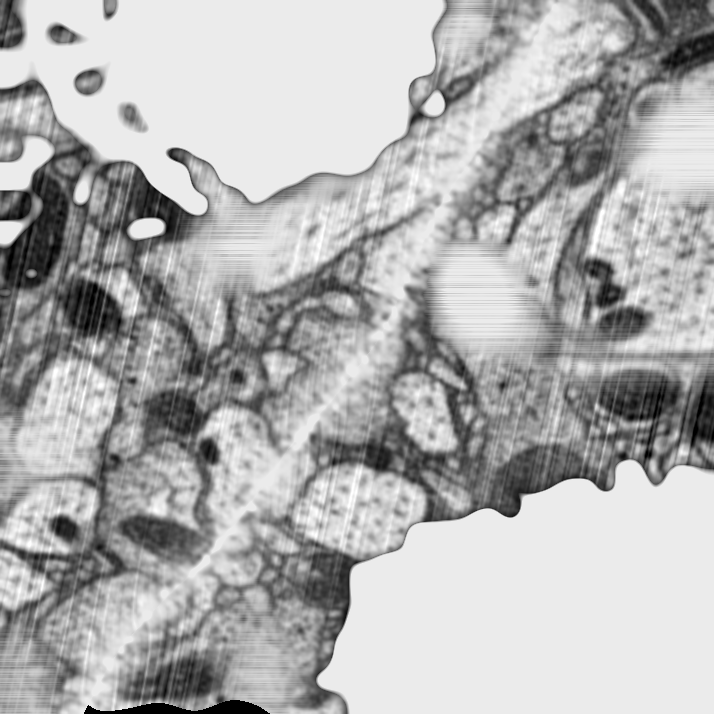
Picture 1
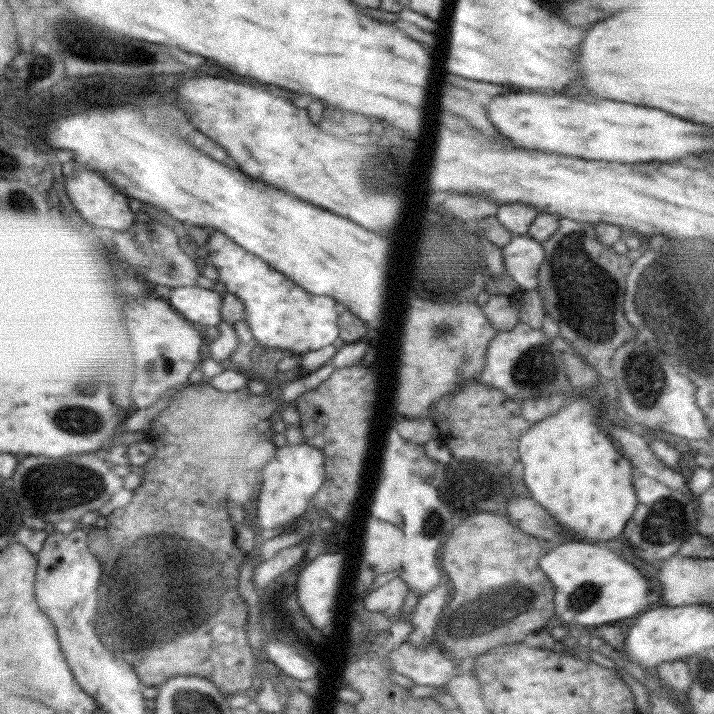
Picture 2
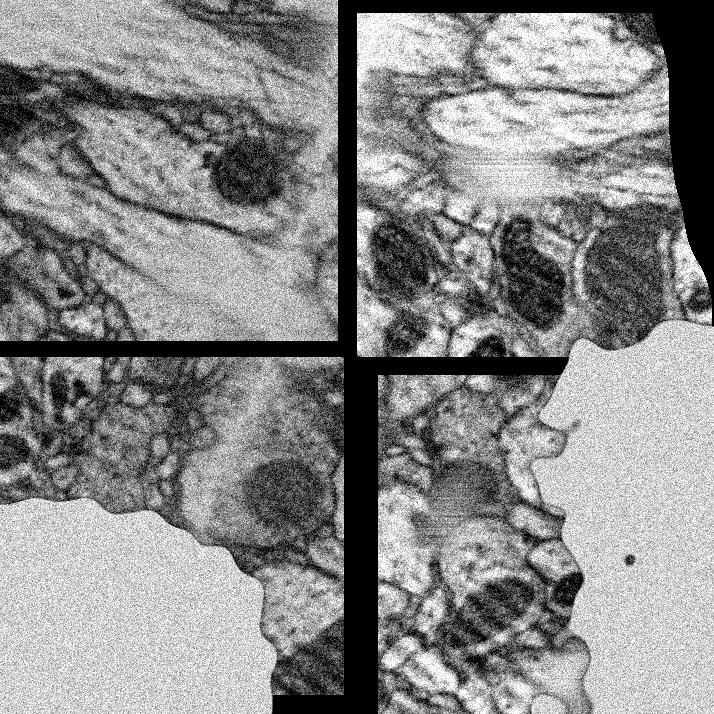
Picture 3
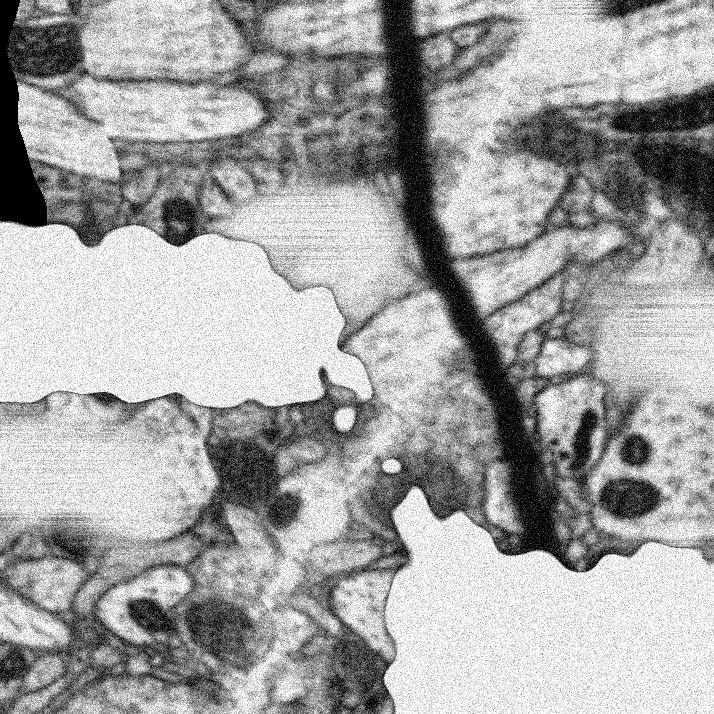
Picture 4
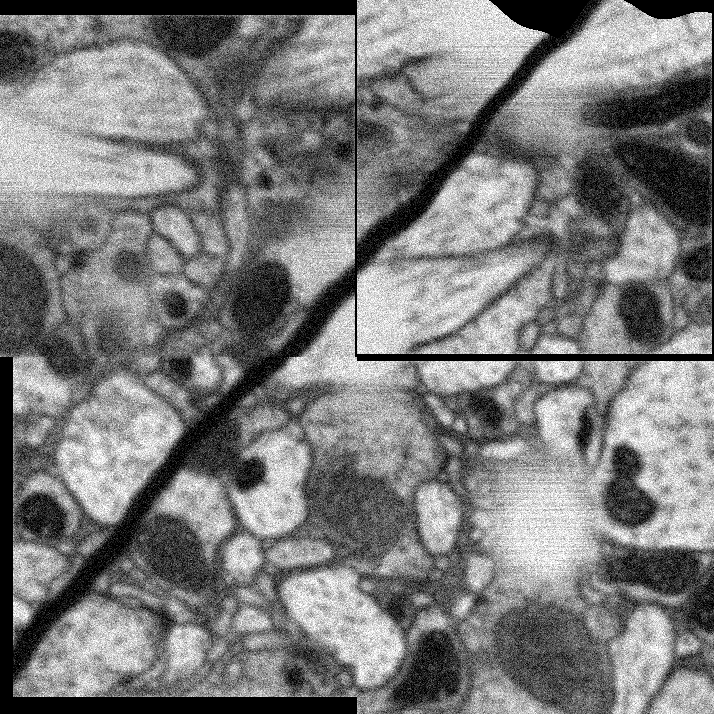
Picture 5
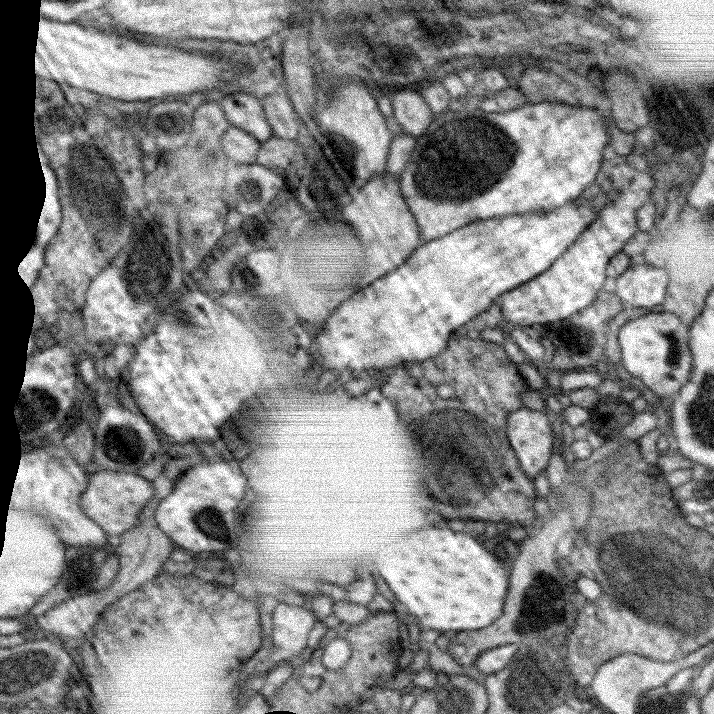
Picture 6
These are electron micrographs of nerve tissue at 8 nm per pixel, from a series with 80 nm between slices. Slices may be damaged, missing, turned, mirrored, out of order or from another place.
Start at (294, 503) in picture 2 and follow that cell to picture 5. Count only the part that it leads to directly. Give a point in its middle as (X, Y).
(439, 510)

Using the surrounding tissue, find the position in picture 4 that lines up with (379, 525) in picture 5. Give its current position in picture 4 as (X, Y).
(445, 502)

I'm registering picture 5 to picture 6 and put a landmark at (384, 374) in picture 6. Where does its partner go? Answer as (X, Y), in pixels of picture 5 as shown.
(302, 404)

